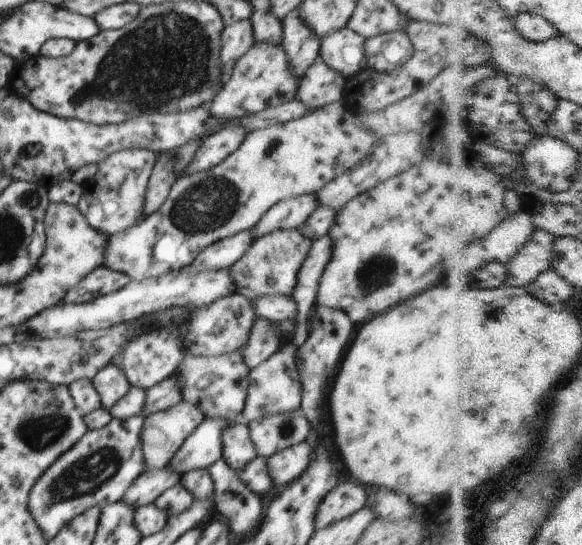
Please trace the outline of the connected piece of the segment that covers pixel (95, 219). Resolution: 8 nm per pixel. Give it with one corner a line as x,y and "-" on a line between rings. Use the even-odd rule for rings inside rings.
134,147
131,149
122,149
114,154
108,155
108,158
97,163
98,170
96,177
82,185
83,193
80,197
80,202
77,204
80,212
94,230
98,230
98,232
102,232
102,234
106,234
109,237
134,226
139,221
144,215
144,196
146,196
147,184
154,169
155,162
155,153

